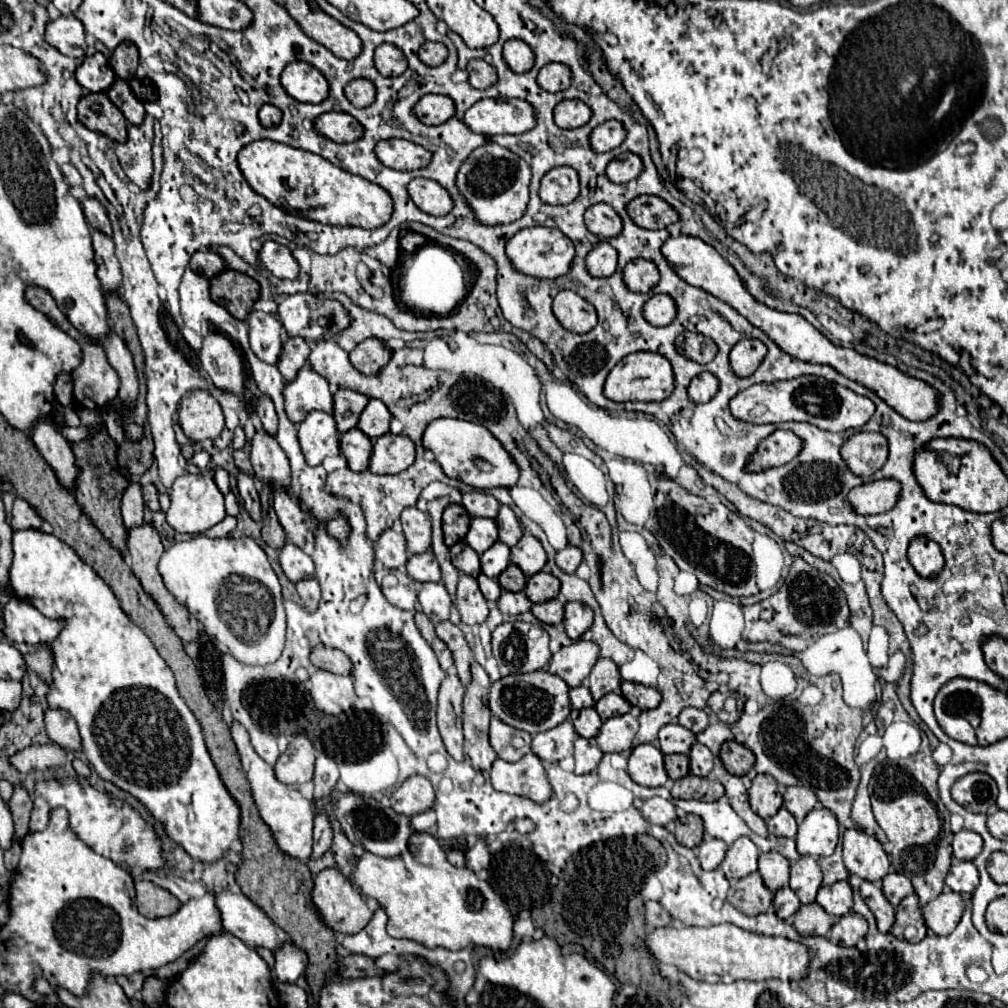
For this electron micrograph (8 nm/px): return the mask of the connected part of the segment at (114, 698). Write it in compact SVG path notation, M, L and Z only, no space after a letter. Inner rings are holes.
M37 529L15 531L13 565L9 573L11 589L19 599L31 603L47 617L67 619L65 629L51 643L55 669L47 701L49 707L61 707L73 715L87 761L97 769L99 777L135 795L147 811L165 825L167 835L193 859L221 859L229 851L231 841L239 839L239 807L225 789L209 757L201 725L179 695L171 669L149 637L121 611L117 597L103 579L55 535L47 535Z

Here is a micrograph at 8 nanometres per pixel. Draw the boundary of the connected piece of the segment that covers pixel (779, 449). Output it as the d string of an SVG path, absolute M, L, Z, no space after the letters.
M775 431L761 445L757 445L751 461L745 465L745 471L757 473L771 467L789 463L801 451L801 441L791 431Z

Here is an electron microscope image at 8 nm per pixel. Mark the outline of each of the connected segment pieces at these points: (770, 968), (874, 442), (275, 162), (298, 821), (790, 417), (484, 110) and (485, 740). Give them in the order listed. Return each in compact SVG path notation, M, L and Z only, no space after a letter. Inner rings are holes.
M731 923L713 927L657 927L647 935L645 943L657 961L675 965L691 979L705 983L733 983L737 979L761 981L771 977L791 981L803 979L809 969L809 951L805 945L783 937L757 935Z
M855 433L843 447L841 457L847 463L849 471L859 477L869 477L887 461L887 439L881 433Z
M261 139L245 145L239 151L237 165L255 193L263 195L269 203L277 205L279 209L293 211L295 215L305 217L309 221L339 227L377 229L385 225L393 213L393 201L385 189L359 175L343 171L341 167L333 165L321 155L303 149ZM309 185L313 185L313 189L317 191L315 197L305 197L305 187Z
M237 721L231 727L231 737L237 745L241 765L243 765L243 771L247 775L247 781L251 785L251 795L253 795L253 801L257 805L259 817L271 829L277 847L289 857L295 857L299 861L309 861L311 847L313 847L313 807L311 807L311 801L307 801L297 789L291 789L291 787L283 785L281 781L277 781L277 777L273 773L273 767L267 765L255 753L255 749L249 743L247 731Z
M797 377L791 381L777 383L759 383L753 385L731 399L731 415L739 421L763 425L763 423L781 423L781 421L801 421L811 423L825 431L847 431L863 427L871 415L875 413L875 405L871 399L861 397L833 381L823 377Z
M481 99L465 111L463 121L481 135L525 133L535 127L535 111L521 99Z
M471 663L471 677L473 679L465 687L463 699L463 751L471 759L471 765L475 769L489 771L491 763L497 759L489 745L491 711L487 707L487 693L491 687L491 679L479 663Z

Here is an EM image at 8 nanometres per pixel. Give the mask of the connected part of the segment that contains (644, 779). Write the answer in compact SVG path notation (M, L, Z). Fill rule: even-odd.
M637 745L629 755L629 777L645 787L661 787L669 779L663 767L663 753L655 745Z

